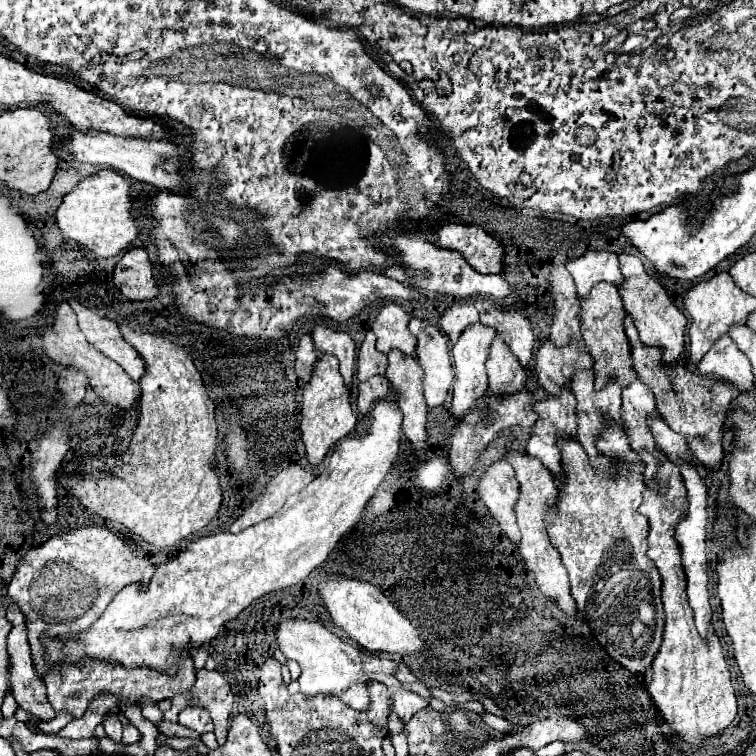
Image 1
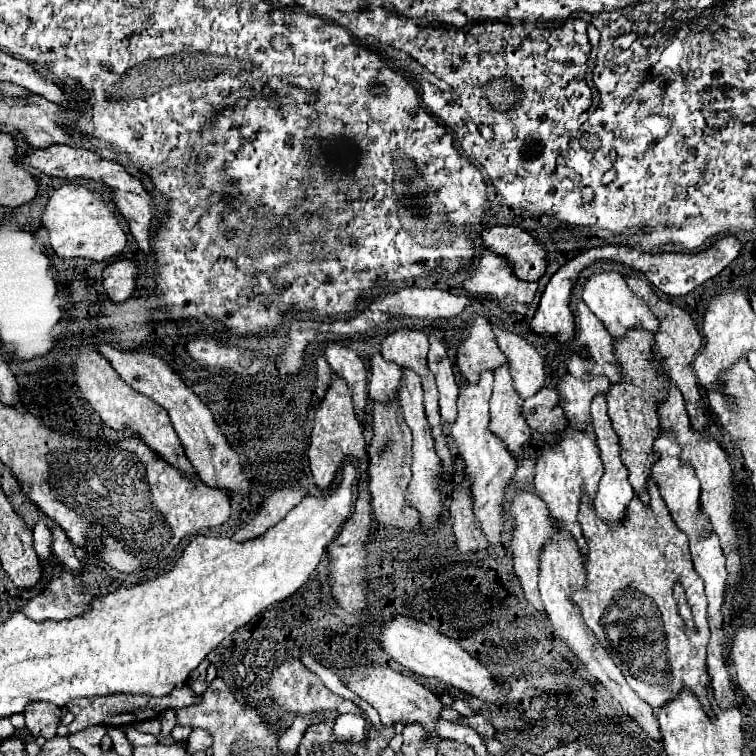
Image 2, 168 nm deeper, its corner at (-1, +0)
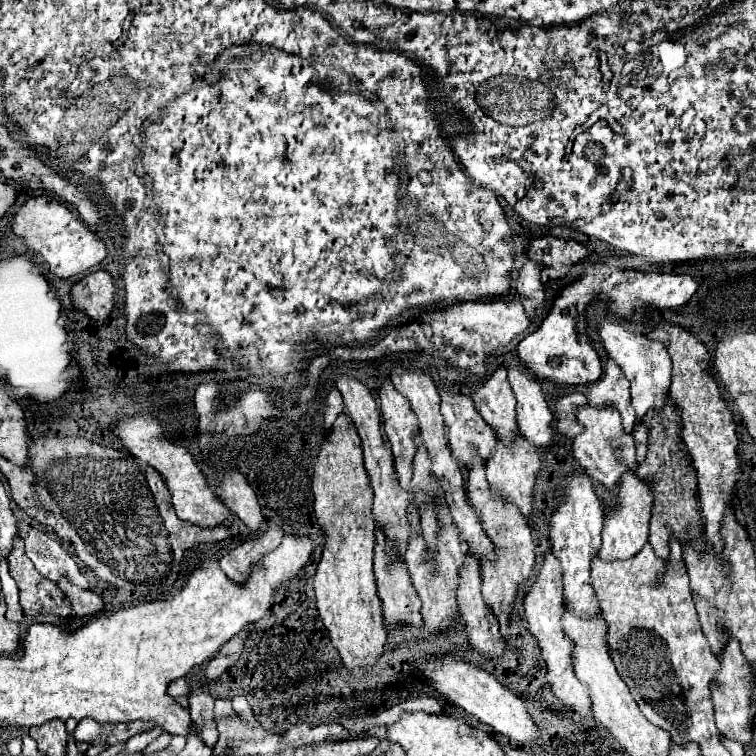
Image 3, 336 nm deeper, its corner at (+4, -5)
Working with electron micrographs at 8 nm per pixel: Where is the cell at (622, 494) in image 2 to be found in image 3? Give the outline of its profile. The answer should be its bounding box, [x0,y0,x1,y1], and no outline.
[600,471,652,559]

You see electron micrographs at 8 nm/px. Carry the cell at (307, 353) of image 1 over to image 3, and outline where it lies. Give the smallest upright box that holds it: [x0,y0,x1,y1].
[324,387,344,429]

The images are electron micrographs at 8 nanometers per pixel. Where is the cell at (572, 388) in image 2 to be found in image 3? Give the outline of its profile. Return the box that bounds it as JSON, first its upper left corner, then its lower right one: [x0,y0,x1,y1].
[572,403,636,489]

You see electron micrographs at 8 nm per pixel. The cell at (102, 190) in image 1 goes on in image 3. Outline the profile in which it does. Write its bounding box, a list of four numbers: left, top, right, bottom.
[12,195,108,279]

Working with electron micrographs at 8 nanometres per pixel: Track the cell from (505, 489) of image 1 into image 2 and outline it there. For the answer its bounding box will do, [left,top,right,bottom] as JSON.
[509,492,553,614]

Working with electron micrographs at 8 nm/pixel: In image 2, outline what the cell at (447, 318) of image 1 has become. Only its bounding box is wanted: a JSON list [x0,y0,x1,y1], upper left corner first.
[457,316,507,384]

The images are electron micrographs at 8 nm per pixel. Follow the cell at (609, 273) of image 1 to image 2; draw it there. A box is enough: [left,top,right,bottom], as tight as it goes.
[583,272,657,338]

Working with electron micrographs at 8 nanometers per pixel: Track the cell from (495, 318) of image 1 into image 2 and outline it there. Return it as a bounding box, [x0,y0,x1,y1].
[493,328,545,400]

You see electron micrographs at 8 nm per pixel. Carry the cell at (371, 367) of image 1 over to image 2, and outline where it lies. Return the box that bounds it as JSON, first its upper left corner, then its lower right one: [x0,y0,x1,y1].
[369,354,403,400]

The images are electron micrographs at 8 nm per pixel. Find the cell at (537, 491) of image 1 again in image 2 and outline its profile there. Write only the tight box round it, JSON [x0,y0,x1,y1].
[539,524,661,742]

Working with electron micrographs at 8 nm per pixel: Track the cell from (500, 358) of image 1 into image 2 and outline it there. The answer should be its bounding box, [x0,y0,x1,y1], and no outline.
[489,366,531,458]

